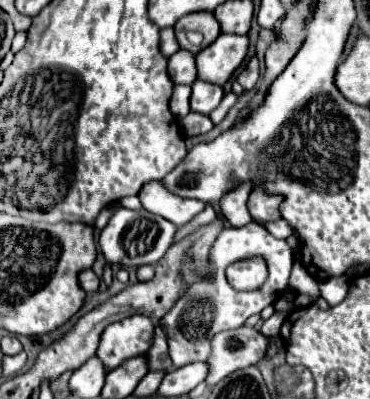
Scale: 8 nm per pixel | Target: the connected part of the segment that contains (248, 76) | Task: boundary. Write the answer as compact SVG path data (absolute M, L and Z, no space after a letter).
M252 57L246 65L246 69L236 77L236 81L242 85L244 91L250 91L256 87L256 81L260 79L260 63L256 57Z

